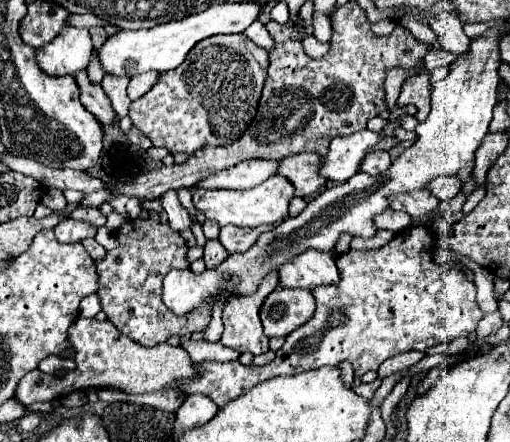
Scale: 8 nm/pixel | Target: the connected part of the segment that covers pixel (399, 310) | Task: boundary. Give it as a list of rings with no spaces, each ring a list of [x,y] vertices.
[[[408,226],[392,242],[374,252],[350,250],[336,258],[340,282],[316,286],[314,316],[286,336],[276,358],[266,366],[242,366],[234,362],[202,362],[200,376],[184,384],[188,394],[210,396],[220,408],[236,396],[242,396],[256,384],[284,376],[300,374],[312,368],[338,366],[342,360],[354,364],[356,374],[378,370],[380,364],[396,354],[420,350],[426,352],[436,344],[468,336],[484,316],[476,304],[476,286],[464,272],[442,266],[434,258],[436,236],[428,226]]]

